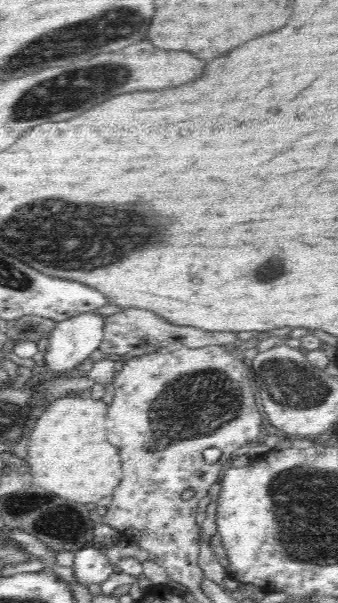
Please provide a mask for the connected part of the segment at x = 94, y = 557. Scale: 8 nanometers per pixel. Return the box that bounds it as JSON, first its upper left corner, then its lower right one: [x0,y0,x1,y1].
[73,544,115,586]

